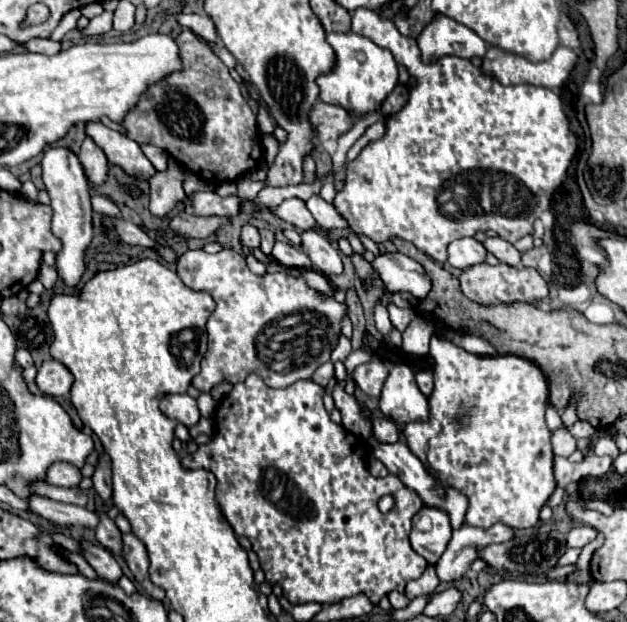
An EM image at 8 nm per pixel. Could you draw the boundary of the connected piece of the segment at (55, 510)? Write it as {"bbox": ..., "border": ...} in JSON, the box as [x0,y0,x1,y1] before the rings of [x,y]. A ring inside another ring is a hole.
{"bbox":[25,494,99,528],"border":[[[29,494],[25,498],[25,502],[29,504],[31,512],[35,512],[55,524],[75,524],[75,526],[89,526],[89,528],[95,528],[99,524],[99,516],[94,511],[85,510],[75,504],[55,502],[51,498],[37,496],[37,494]]]}

